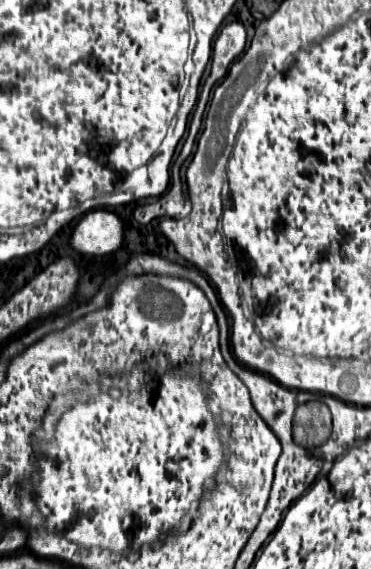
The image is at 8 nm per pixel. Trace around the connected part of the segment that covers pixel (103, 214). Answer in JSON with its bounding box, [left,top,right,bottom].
[68,210,122,256]

